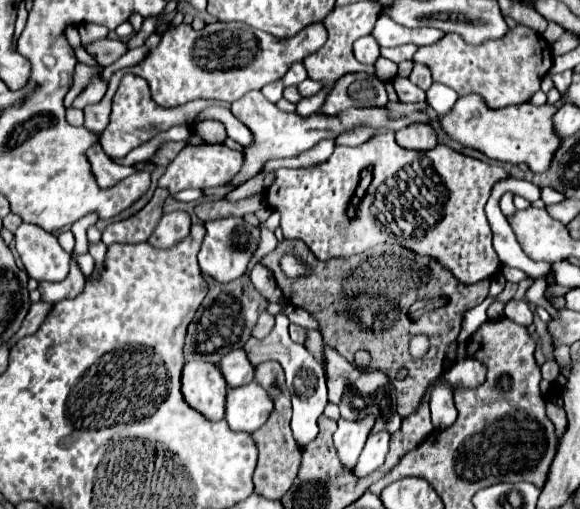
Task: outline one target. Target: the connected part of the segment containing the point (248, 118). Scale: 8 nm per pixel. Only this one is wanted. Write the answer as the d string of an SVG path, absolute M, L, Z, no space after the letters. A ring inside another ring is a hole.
M250 91L246 93L242 99L232 103L232 115L236 119L240 119L254 135L254 141L250 147L244 147L244 167L240 169L238 177L234 179L236 185L248 181L250 177L258 175L262 171L264 161L268 159L284 159L284 157L298 157L306 151L310 151L312 147L316 147L320 141L324 139L332 139L336 141L336 137L344 131L356 129L356 127L372 127L376 131L400 131L406 129L414 123L430 123L432 117L428 115L428 111L412 111L400 119L392 119L388 117L388 109L386 107L368 107L368 109L360 109L360 107L352 107L346 109L342 113L336 115L326 115L326 113L312 113L308 117L294 113L286 113L280 111L274 103L270 103L260 91Z

